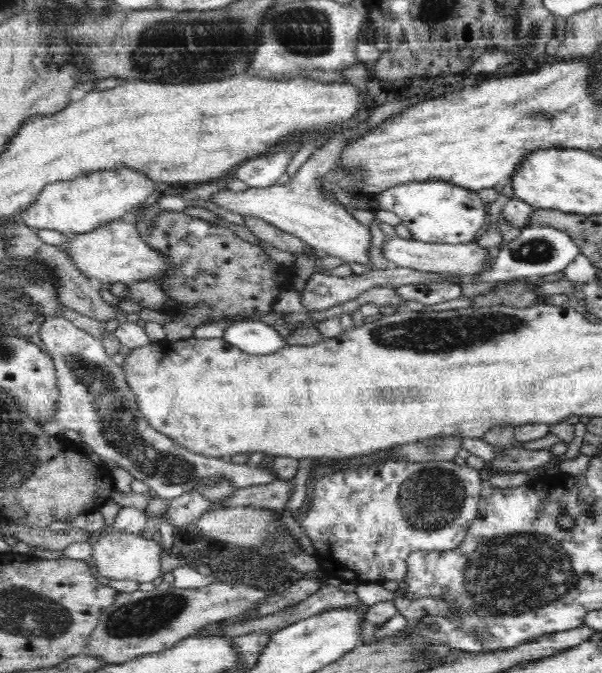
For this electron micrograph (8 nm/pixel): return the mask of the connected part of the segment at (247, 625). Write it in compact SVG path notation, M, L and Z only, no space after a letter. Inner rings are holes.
M322 577L321 580L320 590L298 605L293 605L292 609L286 608L280 613L249 619L242 623L220 624L218 629L222 631L222 636L231 639L260 631L276 632L290 623L296 623L334 608L351 608L351 610L361 610L365 615L367 614L369 606L364 605L354 592L342 592L336 582L329 581L326 577Z

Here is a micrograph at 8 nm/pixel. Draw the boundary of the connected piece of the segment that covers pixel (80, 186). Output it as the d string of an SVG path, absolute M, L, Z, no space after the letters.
M120 169L100 171L72 181L58 181L47 185L34 204L20 214L20 221L32 229L47 228L64 234L84 234L96 230L106 222L128 218L158 187L138 171Z

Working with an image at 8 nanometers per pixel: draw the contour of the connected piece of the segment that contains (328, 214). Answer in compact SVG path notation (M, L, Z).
M400 96L397 102L388 102L377 106L371 112L368 121L359 120L356 129L349 128L335 134L333 138L322 148L317 150L312 157L308 158L304 166L300 168L296 176L284 186L278 184L267 188L248 188L242 192L231 192L224 190L215 193L208 201L207 207L220 211L226 209L237 215L252 215L262 218L280 227L280 230L293 234L294 237L300 238L308 246L316 250L318 257L338 257L346 262L356 262L356 264L372 264L370 250L372 250L372 234L368 225L358 222L353 215L342 205L334 203L329 197L322 193L322 180L332 179L330 173L336 166L336 160L340 157L341 150L348 146L350 138L356 138L362 130L366 130L368 125L378 125L396 114L408 110L408 107L414 105L414 98Z

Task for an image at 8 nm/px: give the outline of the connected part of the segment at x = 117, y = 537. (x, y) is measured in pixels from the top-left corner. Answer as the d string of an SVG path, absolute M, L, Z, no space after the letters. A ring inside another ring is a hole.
M110 530L99 533L93 544L92 557L89 559L98 576L114 580L132 580L138 583L151 584L162 572L160 553L163 547L154 540L142 536L134 536L121 530Z

